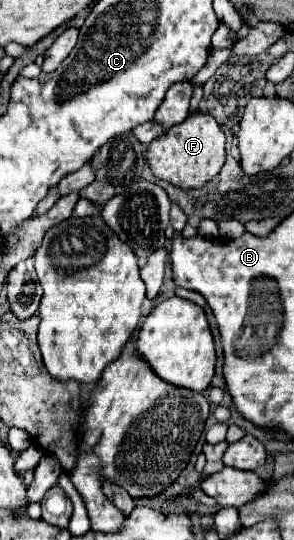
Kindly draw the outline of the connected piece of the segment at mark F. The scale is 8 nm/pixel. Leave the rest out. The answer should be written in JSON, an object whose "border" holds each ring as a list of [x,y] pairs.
{"border":[[[194,111],[188,117],[170,127],[162,137],[154,139],[148,147],[148,163],[158,179],[180,185],[182,189],[196,189],[214,179],[224,165],[224,131],[210,113]]]}

